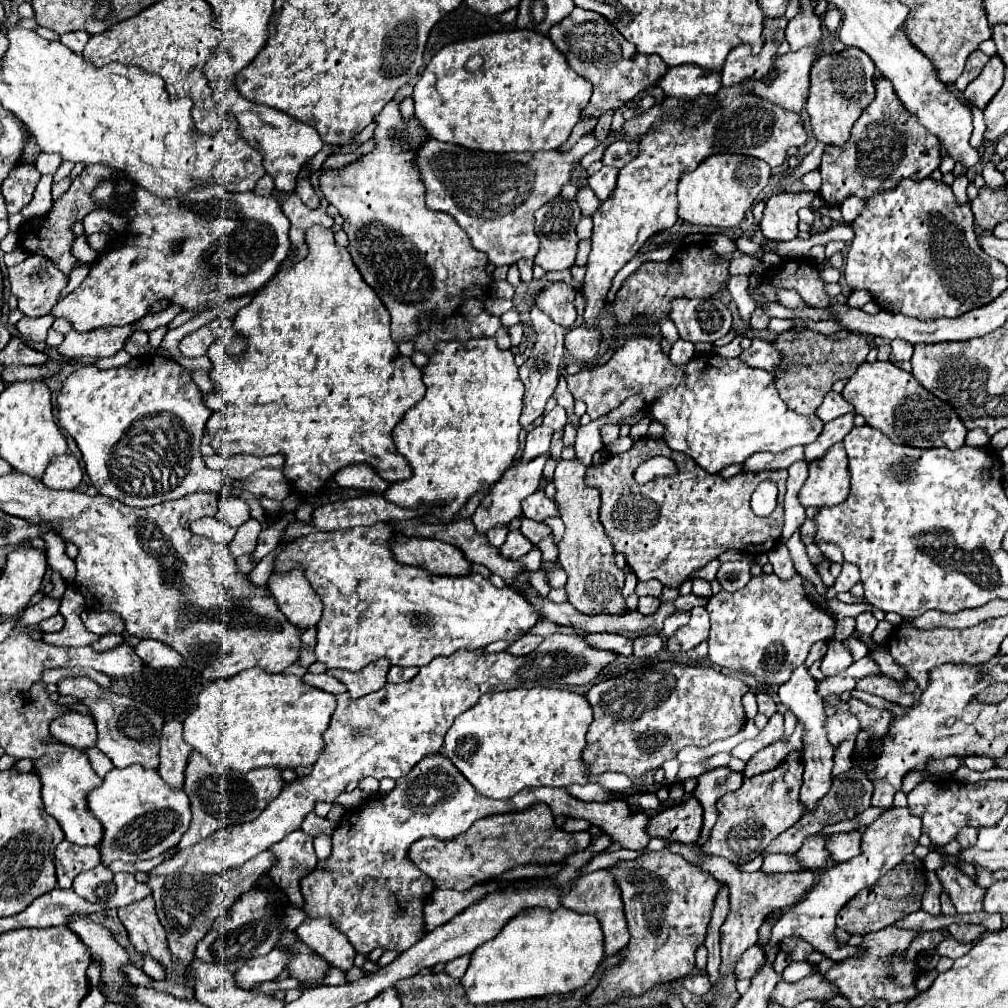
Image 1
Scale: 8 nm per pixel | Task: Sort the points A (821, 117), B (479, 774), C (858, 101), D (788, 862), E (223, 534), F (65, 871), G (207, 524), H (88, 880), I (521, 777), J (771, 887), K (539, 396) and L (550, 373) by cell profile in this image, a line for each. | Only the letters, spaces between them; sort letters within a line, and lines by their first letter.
A C
B I
D
E G
F
H
J
K L

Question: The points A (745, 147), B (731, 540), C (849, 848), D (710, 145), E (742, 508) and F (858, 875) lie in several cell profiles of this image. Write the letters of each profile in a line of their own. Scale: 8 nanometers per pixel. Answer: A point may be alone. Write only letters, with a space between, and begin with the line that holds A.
A D
B E
C
F

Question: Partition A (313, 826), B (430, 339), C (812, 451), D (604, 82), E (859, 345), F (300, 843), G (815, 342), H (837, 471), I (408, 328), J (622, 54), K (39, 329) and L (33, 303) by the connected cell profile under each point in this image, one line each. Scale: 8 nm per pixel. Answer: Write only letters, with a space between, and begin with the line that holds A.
A
B I
C
D J
E G
F
H
K
L

